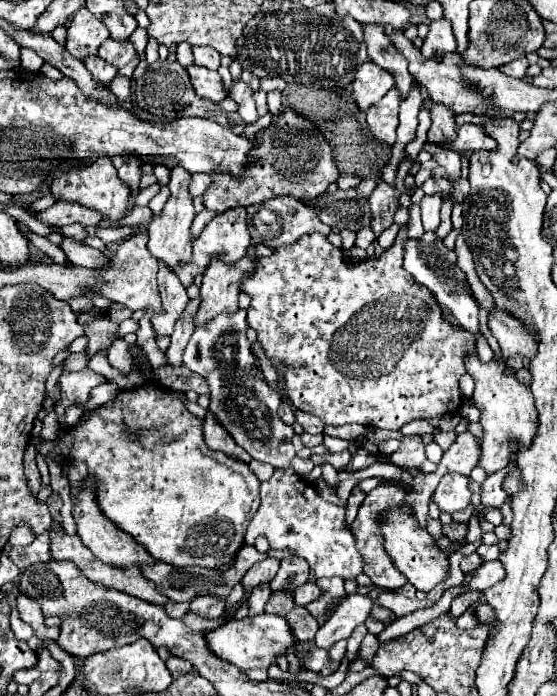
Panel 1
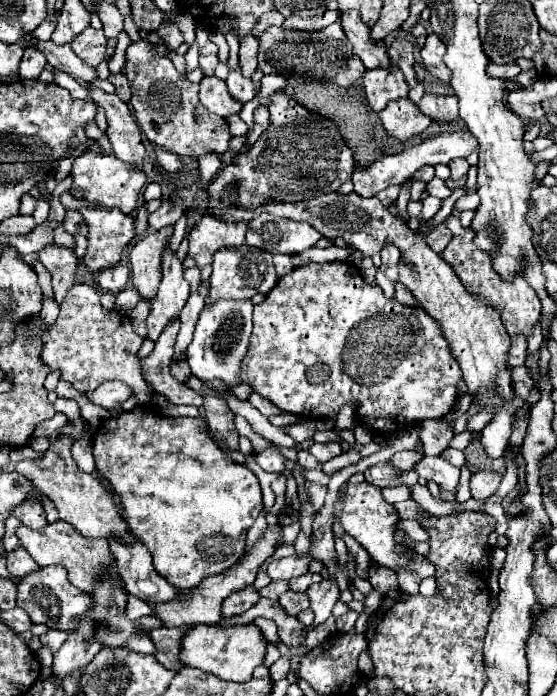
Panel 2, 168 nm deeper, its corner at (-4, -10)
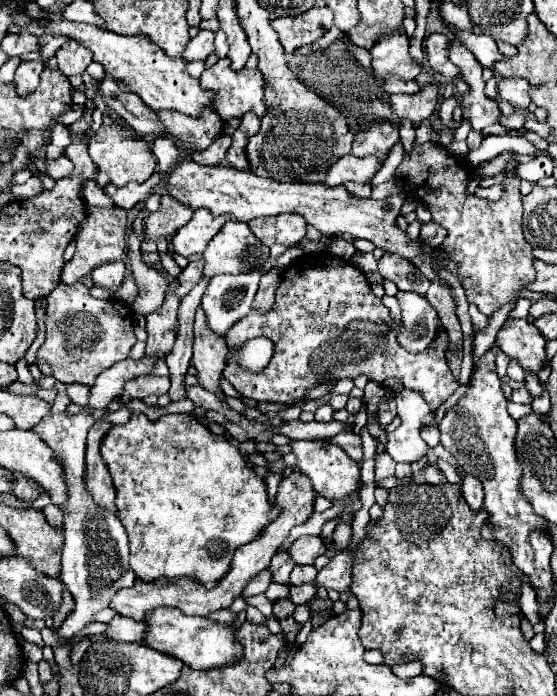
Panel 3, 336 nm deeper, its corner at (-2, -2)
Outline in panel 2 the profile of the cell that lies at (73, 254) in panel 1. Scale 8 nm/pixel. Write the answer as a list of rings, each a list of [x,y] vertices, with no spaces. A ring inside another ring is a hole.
[[[117,265],[117,267],[105,269],[99,275],[99,287],[107,289],[111,293],[123,291],[127,287],[127,281],[129,281],[129,267],[127,265]]]

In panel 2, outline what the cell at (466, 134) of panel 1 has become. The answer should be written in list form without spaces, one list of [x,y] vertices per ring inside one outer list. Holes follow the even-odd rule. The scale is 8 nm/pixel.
[[[443,131],[435,137],[429,137],[413,147],[405,147],[401,153],[397,155],[387,155],[375,163],[371,163],[369,167],[355,167],[351,181],[355,185],[355,193],[361,197],[375,197],[379,191],[387,189],[389,185],[399,185],[401,181],[409,179],[417,169],[421,169],[423,165],[439,165],[439,163],[449,163],[457,157],[467,157],[469,153],[473,153],[477,149],[477,141],[473,139],[471,133],[465,131]]]

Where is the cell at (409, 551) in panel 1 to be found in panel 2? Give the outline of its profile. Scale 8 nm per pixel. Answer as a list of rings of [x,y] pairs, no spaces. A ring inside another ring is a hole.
[[[349,483],[343,497],[341,497],[341,515],[339,515],[339,523],[343,525],[343,529],[361,545],[365,547],[365,551],[369,553],[369,557],[385,567],[397,569],[397,567],[407,567],[409,555],[407,553],[395,553],[393,545],[395,545],[395,521],[397,521],[397,513],[393,509],[391,503],[387,503],[381,495],[381,489],[369,485],[369,483],[359,483],[353,485]]]

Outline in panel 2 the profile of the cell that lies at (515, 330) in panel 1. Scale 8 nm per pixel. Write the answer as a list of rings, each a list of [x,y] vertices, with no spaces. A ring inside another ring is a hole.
[[[449,215],[445,219],[445,225],[447,229],[453,233],[453,239],[451,243],[443,249],[441,257],[457,271],[459,279],[465,281],[465,287],[469,287],[469,291],[477,293],[479,297],[485,297],[499,313],[501,313],[501,319],[503,319],[503,325],[505,325],[505,331],[513,337],[517,331],[523,331],[525,335],[533,329],[535,321],[539,319],[541,315],[541,301],[537,297],[537,293],[531,289],[531,285],[523,279],[523,267],[515,273],[513,279],[503,279],[493,267],[493,259],[489,253],[477,249],[473,245],[473,237],[475,237],[475,231],[471,227],[463,229],[461,223],[459,223],[459,217],[453,217]]]

